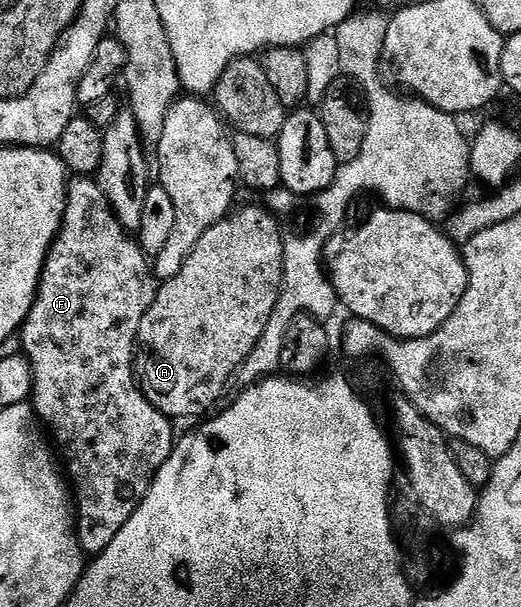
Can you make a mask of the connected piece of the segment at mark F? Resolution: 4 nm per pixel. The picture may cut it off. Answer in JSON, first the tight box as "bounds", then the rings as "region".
{"bounds":[18,176,174,556],"region":[[[92,176],[73,177],[68,183],[68,195],[64,197],[64,215],[60,230],[52,241],[52,247],[44,261],[44,271],[40,273],[40,287],[36,289],[36,299],[32,301],[32,307],[19,331],[18,339],[20,338],[21,344],[24,345],[22,347],[24,357],[32,365],[32,396],[30,399],[32,408],[36,411],[37,419],[46,427],[47,433],[49,435],[52,433],[56,437],[57,447],[55,446],[55,449],[58,454],[58,449],[60,449],[59,457],[62,459],[62,466],[66,471],[71,493],[74,495],[74,517],[78,523],[76,538],[80,542],[80,549],[88,556],[100,554],[110,544],[110,540],[114,540],[114,536],[122,532],[126,520],[130,520],[130,516],[134,516],[134,512],[142,504],[146,492],[156,478],[156,472],[162,468],[162,464],[166,464],[174,445],[173,419],[158,412],[158,408],[154,408],[146,400],[144,393],[140,391],[134,369],[136,337],[150,304],[156,299],[157,289],[158,282],[154,277],[149,255],[140,249],[139,241],[116,219],[116,214],[113,213],[112,206],[106,200],[99,181]]]}

